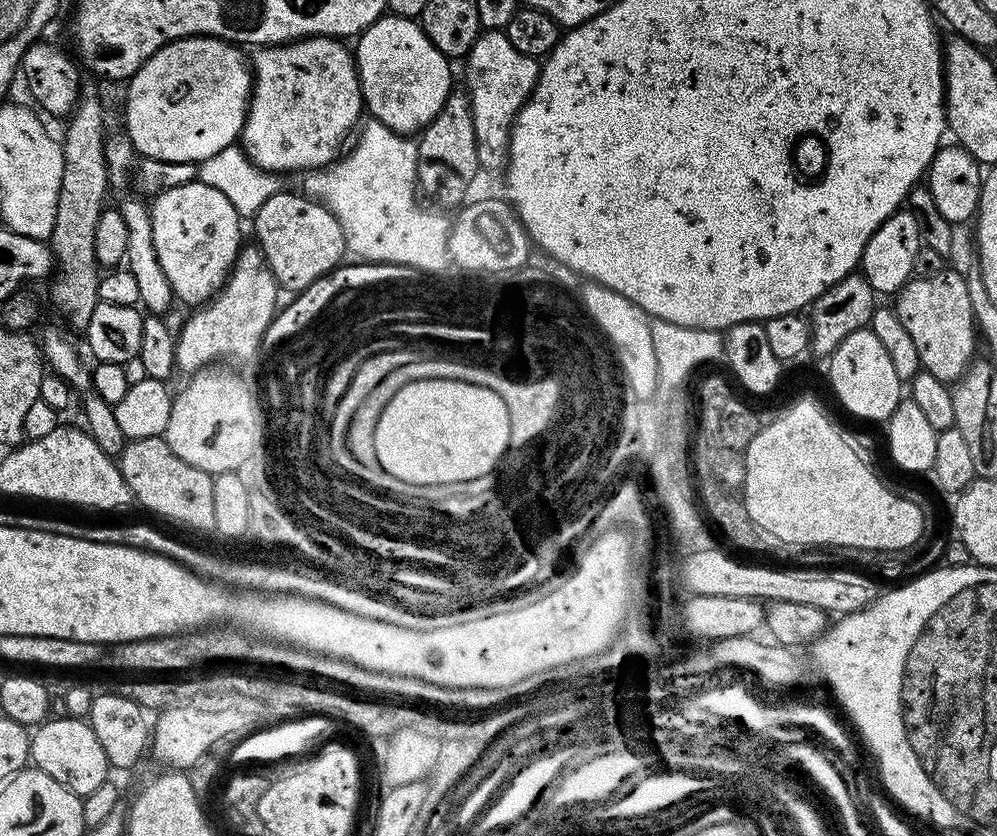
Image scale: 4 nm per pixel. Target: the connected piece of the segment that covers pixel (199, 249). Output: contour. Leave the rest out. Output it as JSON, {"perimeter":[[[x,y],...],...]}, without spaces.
{"perimeter":[[[193,182],[186,186],[174,186],[174,190],[160,192],[151,201],[150,211],[153,224],[154,250],[157,252],[158,262],[161,263],[162,273],[166,274],[172,287],[173,297],[184,304],[203,306],[224,287],[232,267],[236,265],[236,258],[240,255],[242,241],[240,241],[241,216],[236,213],[234,206],[230,206],[230,198],[226,194],[214,190],[214,186],[206,186]]]}

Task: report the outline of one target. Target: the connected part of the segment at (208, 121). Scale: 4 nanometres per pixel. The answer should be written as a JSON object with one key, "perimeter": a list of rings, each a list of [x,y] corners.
{"perimeter":[[[186,36],[182,40],[175,40],[162,46],[149,58],[139,70],[127,81],[128,93],[124,96],[124,128],[126,139],[141,157],[162,162],[190,162],[199,165],[206,158],[214,158],[218,150],[233,147],[239,141],[240,131],[244,128],[244,119],[248,117],[248,97],[252,94],[252,70],[246,56],[243,56],[237,45],[229,44],[226,40],[219,40],[217,36]]]}

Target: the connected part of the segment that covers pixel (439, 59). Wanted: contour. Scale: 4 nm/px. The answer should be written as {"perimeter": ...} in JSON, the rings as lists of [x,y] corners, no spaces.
{"perimeter":[[[385,14],[361,32],[354,44],[356,68],[360,72],[360,92],[364,95],[365,109],[371,119],[382,122],[390,130],[401,134],[416,134],[428,125],[442,110],[446,98],[453,91],[452,68],[449,57],[437,52],[436,48],[420,31],[415,19],[407,16]]]}

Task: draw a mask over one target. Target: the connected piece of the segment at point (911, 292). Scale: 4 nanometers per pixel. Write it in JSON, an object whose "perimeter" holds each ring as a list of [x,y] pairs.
{"perimeter":[[[951,270],[934,274],[934,278],[917,276],[895,293],[894,300],[894,311],[918,350],[921,369],[946,385],[959,380],[974,359],[976,340],[978,344],[967,279]]]}

